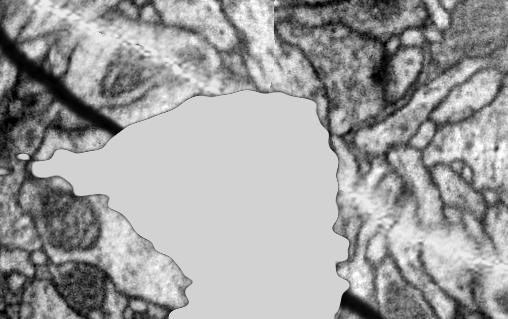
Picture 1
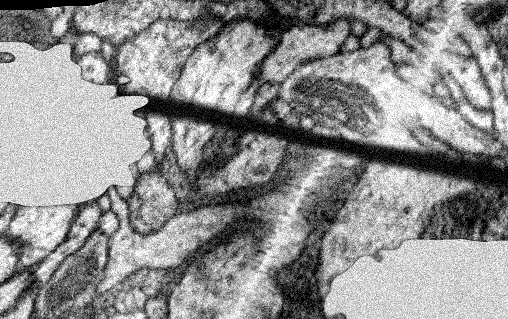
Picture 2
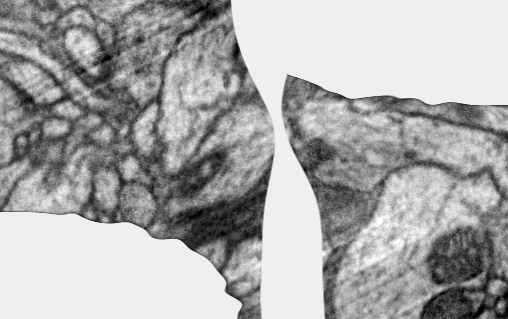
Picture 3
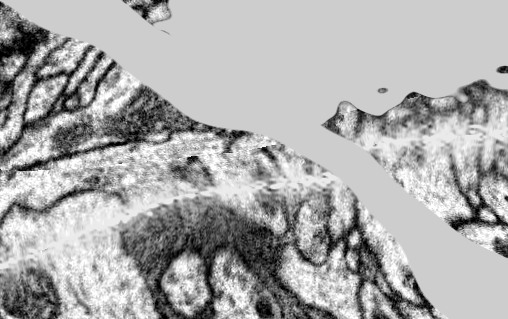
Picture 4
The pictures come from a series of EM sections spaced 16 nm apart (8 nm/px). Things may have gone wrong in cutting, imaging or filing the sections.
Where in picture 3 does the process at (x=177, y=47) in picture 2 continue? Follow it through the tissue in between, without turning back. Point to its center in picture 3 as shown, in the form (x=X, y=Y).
(x=148, y=36)

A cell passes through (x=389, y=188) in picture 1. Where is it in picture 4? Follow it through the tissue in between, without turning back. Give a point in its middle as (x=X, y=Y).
(x=340, y=212)

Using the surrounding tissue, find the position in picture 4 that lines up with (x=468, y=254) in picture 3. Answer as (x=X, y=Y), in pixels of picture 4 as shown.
(x=14, y=290)

